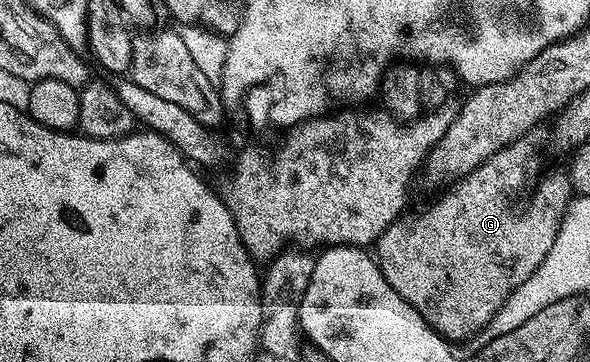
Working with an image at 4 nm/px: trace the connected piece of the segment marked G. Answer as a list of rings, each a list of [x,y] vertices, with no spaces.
[[[531,136],[519,137],[514,143],[510,143],[502,151],[498,151],[494,155],[490,155],[490,159],[478,166],[474,171],[470,171],[466,176],[459,178],[455,183],[447,186],[448,193],[444,193],[436,202],[433,203],[429,209],[424,209],[412,222],[407,225],[404,219],[397,219],[385,229],[384,234],[374,242],[374,256],[377,265],[380,266],[382,275],[386,279],[386,283],[397,293],[402,300],[414,306],[420,314],[423,315],[424,320],[440,334],[441,337],[447,339],[449,342],[457,343],[456,341],[464,341],[475,338],[476,334],[481,329],[486,327],[486,323],[490,323],[490,319],[494,319],[504,301],[510,294],[516,290],[522,283],[526,283],[526,279],[530,279],[530,275],[534,275],[534,271],[538,271],[538,267],[542,263],[542,259],[546,259],[546,255],[550,251],[550,247],[554,245],[554,239],[560,230],[560,224],[564,218],[564,212],[568,209],[568,203],[574,196],[571,181],[568,180],[567,172],[560,171],[560,173],[548,173],[536,185],[536,190],[532,193],[532,198],[525,203],[524,206],[512,205],[511,197],[515,193],[520,193],[528,185],[528,180],[539,171],[540,165],[536,162],[536,145],[532,142]]]

